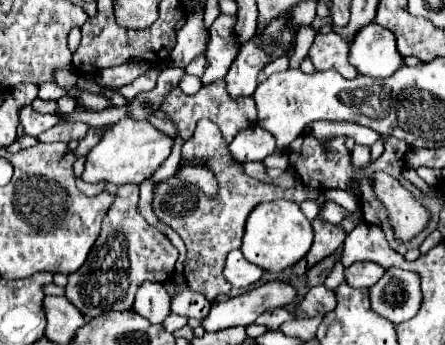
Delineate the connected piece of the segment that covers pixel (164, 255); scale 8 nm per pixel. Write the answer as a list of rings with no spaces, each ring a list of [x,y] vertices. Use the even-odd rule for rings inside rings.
[[[134,184],[120,186],[112,208],[108,210],[102,222],[102,232],[100,238],[96,240],[96,246],[88,254],[84,266],[68,276],[66,298],[88,320],[94,320],[96,316],[110,310],[116,312],[130,310],[134,304],[136,290],[146,280],[164,284],[174,274],[178,250],[162,232],[144,222],[144,218],[136,210],[136,204],[138,204],[138,186]]]

